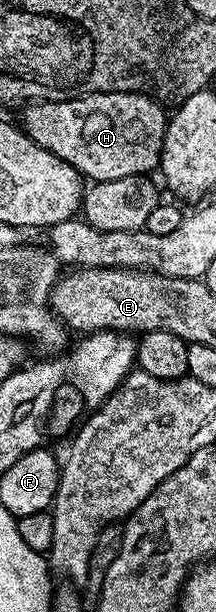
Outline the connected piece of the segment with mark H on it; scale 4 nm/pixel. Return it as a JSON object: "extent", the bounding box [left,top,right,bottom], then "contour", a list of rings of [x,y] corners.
{"extent":[21,92,168,182],"contour":[[[97,92],[91,96],[78,96],[74,100],[44,100],[41,102],[30,102],[25,105],[22,112],[21,127],[26,135],[31,136],[36,143],[44,150],[56,154],[64,162],[73,166],[81,176],[87,181],[97,182],[99,180],[115,180],[116,178],[128,178],[129,176],[144,176],[154,171],[162,162],[162,147],[164,146],[164,134],[168,123],[168,112],[158,101],[153,100],[151,96],[146,96],[142,92]]]}

